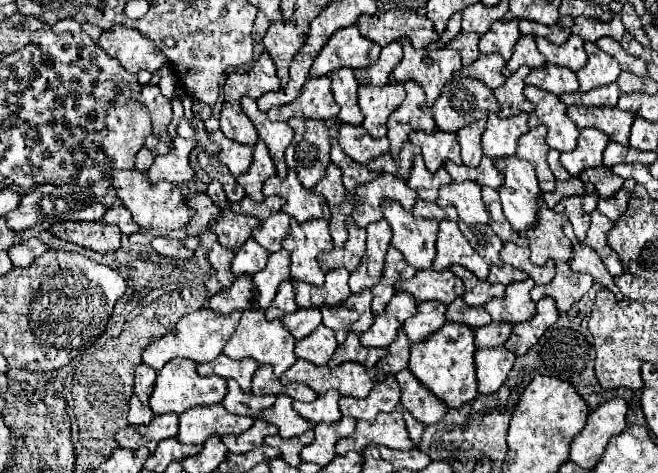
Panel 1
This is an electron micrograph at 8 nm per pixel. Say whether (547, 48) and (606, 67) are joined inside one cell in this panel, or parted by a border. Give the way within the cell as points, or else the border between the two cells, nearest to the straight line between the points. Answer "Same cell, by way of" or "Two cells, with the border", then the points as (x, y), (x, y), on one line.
Two cells, with the border (576, 73), (580, 68), (583, 68), (587, 62), (587, 54), (584, 48), (585, 41)

